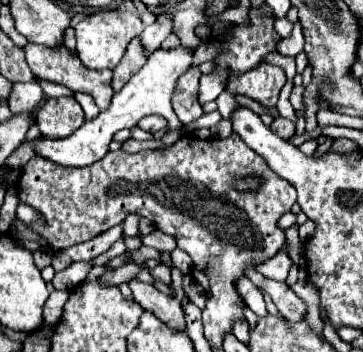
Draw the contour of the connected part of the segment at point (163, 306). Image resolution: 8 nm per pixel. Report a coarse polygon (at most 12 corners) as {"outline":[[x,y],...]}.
{"outline":[[171,268],[174,298],[151,284],[129,280],[133,298],[143,310],[185,330],[181,302],[184,274]]}

